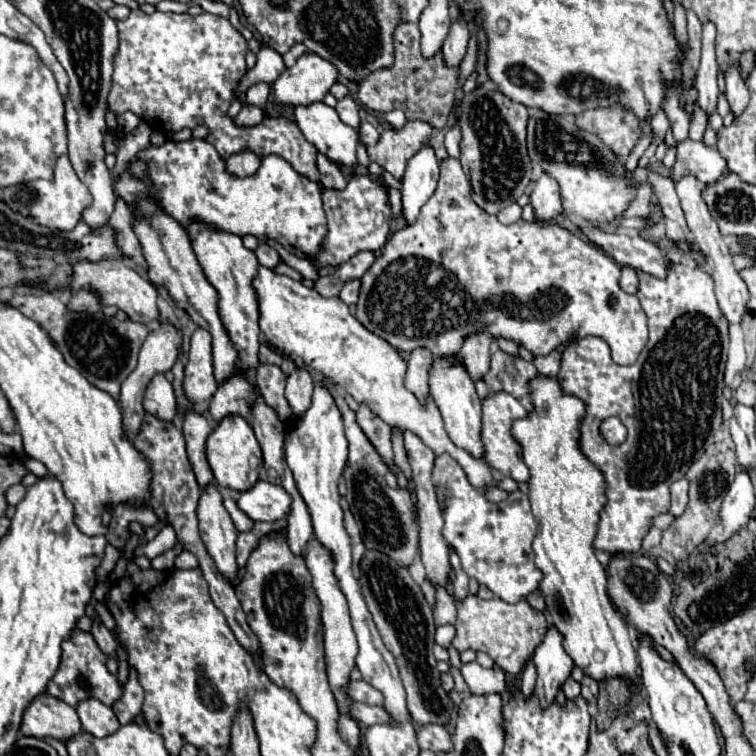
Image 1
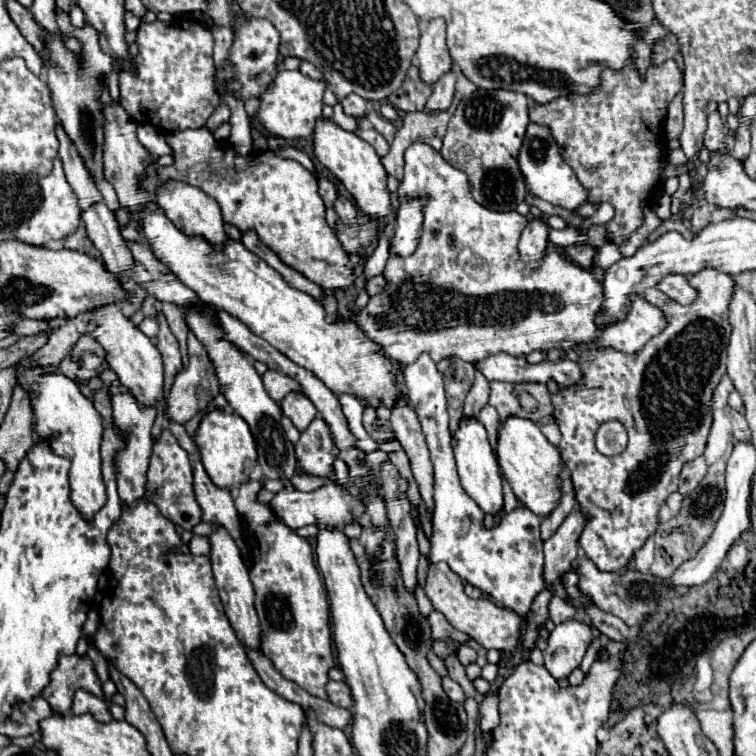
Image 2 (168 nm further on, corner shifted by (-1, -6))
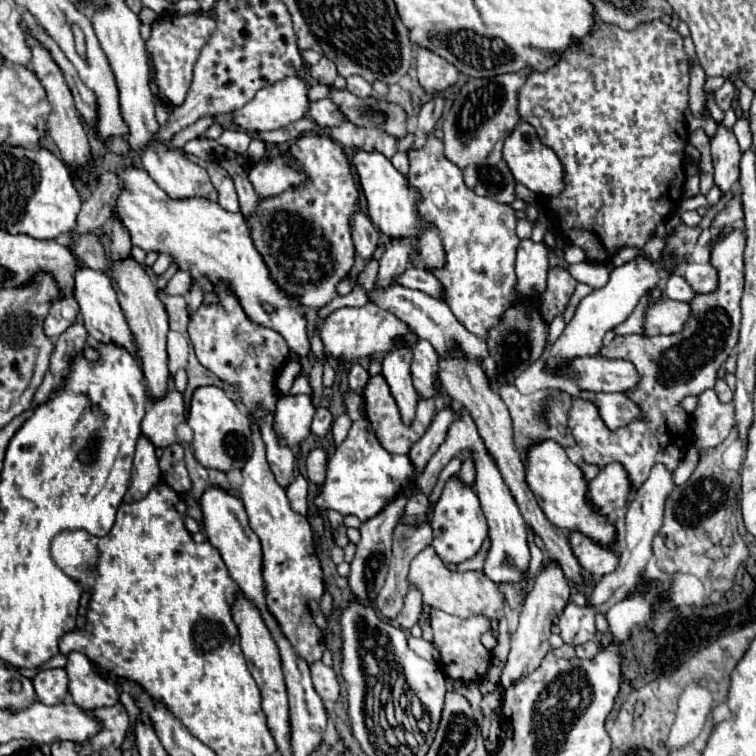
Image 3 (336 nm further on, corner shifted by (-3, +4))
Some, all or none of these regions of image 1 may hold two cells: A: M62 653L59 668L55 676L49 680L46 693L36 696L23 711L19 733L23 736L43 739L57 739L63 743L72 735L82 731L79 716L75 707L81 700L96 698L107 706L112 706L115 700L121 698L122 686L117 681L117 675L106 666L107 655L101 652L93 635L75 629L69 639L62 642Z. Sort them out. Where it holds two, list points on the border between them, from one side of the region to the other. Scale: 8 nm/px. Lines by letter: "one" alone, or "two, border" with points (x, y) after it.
A: two, border (46, 693), (62, 699), (74, 707)

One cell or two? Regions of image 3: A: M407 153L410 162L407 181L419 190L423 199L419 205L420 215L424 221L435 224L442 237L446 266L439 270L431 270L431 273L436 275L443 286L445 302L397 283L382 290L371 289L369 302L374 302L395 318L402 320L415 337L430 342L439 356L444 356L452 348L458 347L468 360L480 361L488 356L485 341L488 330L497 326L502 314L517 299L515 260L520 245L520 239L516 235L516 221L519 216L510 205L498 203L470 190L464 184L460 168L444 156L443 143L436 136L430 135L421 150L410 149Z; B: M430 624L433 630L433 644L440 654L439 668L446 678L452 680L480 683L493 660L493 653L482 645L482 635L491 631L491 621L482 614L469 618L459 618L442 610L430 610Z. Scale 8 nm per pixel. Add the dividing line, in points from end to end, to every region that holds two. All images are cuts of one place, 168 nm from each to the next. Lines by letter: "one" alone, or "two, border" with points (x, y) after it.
A: two, border (444, 303), (470, 332), (484, 339)
B: one

